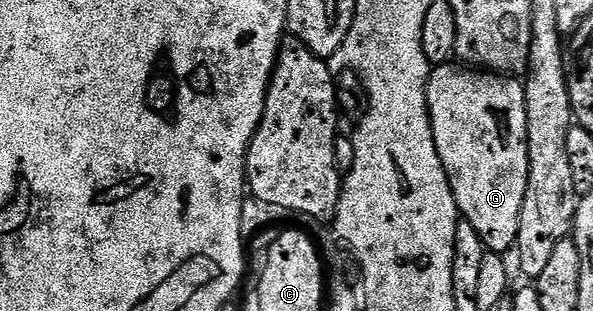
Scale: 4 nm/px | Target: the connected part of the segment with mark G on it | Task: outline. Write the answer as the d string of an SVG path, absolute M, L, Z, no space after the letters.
M450 61L430 70L425 96L435 149L443 161L460 218L475 225L488 250L512 252L529 176L524 82Z

